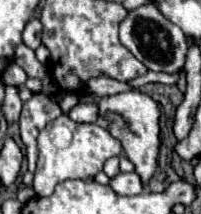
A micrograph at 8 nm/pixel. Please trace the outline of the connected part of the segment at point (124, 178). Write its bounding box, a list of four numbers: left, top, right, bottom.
[110,173,146,195]

